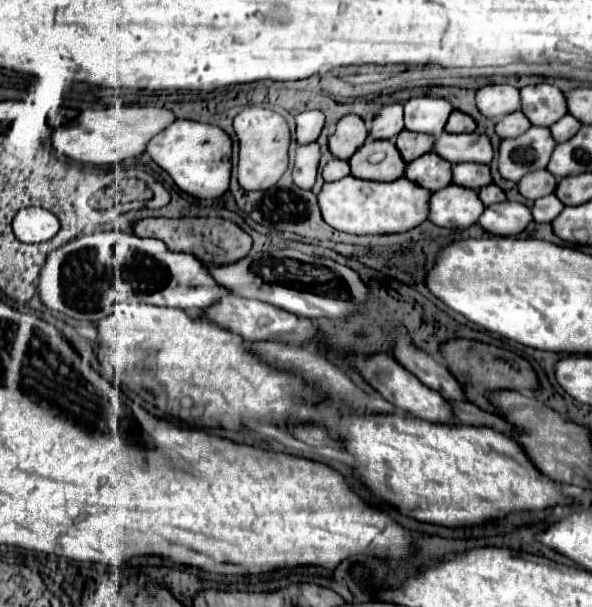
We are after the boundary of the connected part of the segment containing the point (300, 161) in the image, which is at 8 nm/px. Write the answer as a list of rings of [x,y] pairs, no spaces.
[[[315,142],[297,146],[295,152],[295,166],[293,166],[293,182],[299,188],[311,190],[317,176],[317,164],[319,164],[319,146]]]

